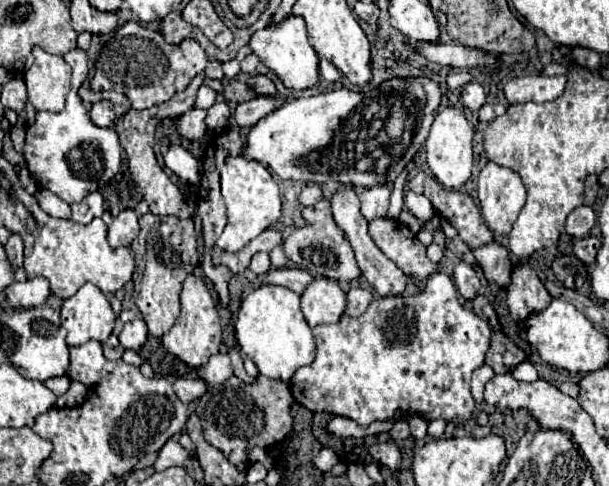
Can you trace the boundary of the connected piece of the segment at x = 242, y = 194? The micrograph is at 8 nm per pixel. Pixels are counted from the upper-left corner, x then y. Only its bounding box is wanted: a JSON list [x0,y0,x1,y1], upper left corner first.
[217,156,281,252]

